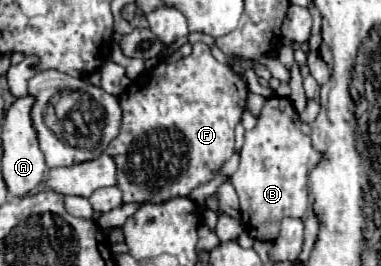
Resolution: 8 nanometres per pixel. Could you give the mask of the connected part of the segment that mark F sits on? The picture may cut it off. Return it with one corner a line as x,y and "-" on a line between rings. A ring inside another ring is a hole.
197,42
193,44
193,52
191,56
187,58
177,58
169,64
159,64
155,66
153,70
147,70
143,72
139,78
135,78
131,82
131,86
119,96
121,100
121,110
123,110
123,118
121,118
121,132
117,134
117,138
109,144
109,148
105,150
109,156
113,156
115,164
117,164
117,188
121,188
123,192
123,204
165,204
167,200
171,198
177,198
177,196
189,196
189,192
201,184
207,184
211,178
217,176
217,172
221,170
221,166
231,158
233,150
235,150
235,126
241,122
241,116
243,116
243,110
245,110
245,104
247,104
247,82
243,80
243,76
239,76
231,66
227,64
221,64
217,62
213,56
211,56
211,50
207,44
203,42

